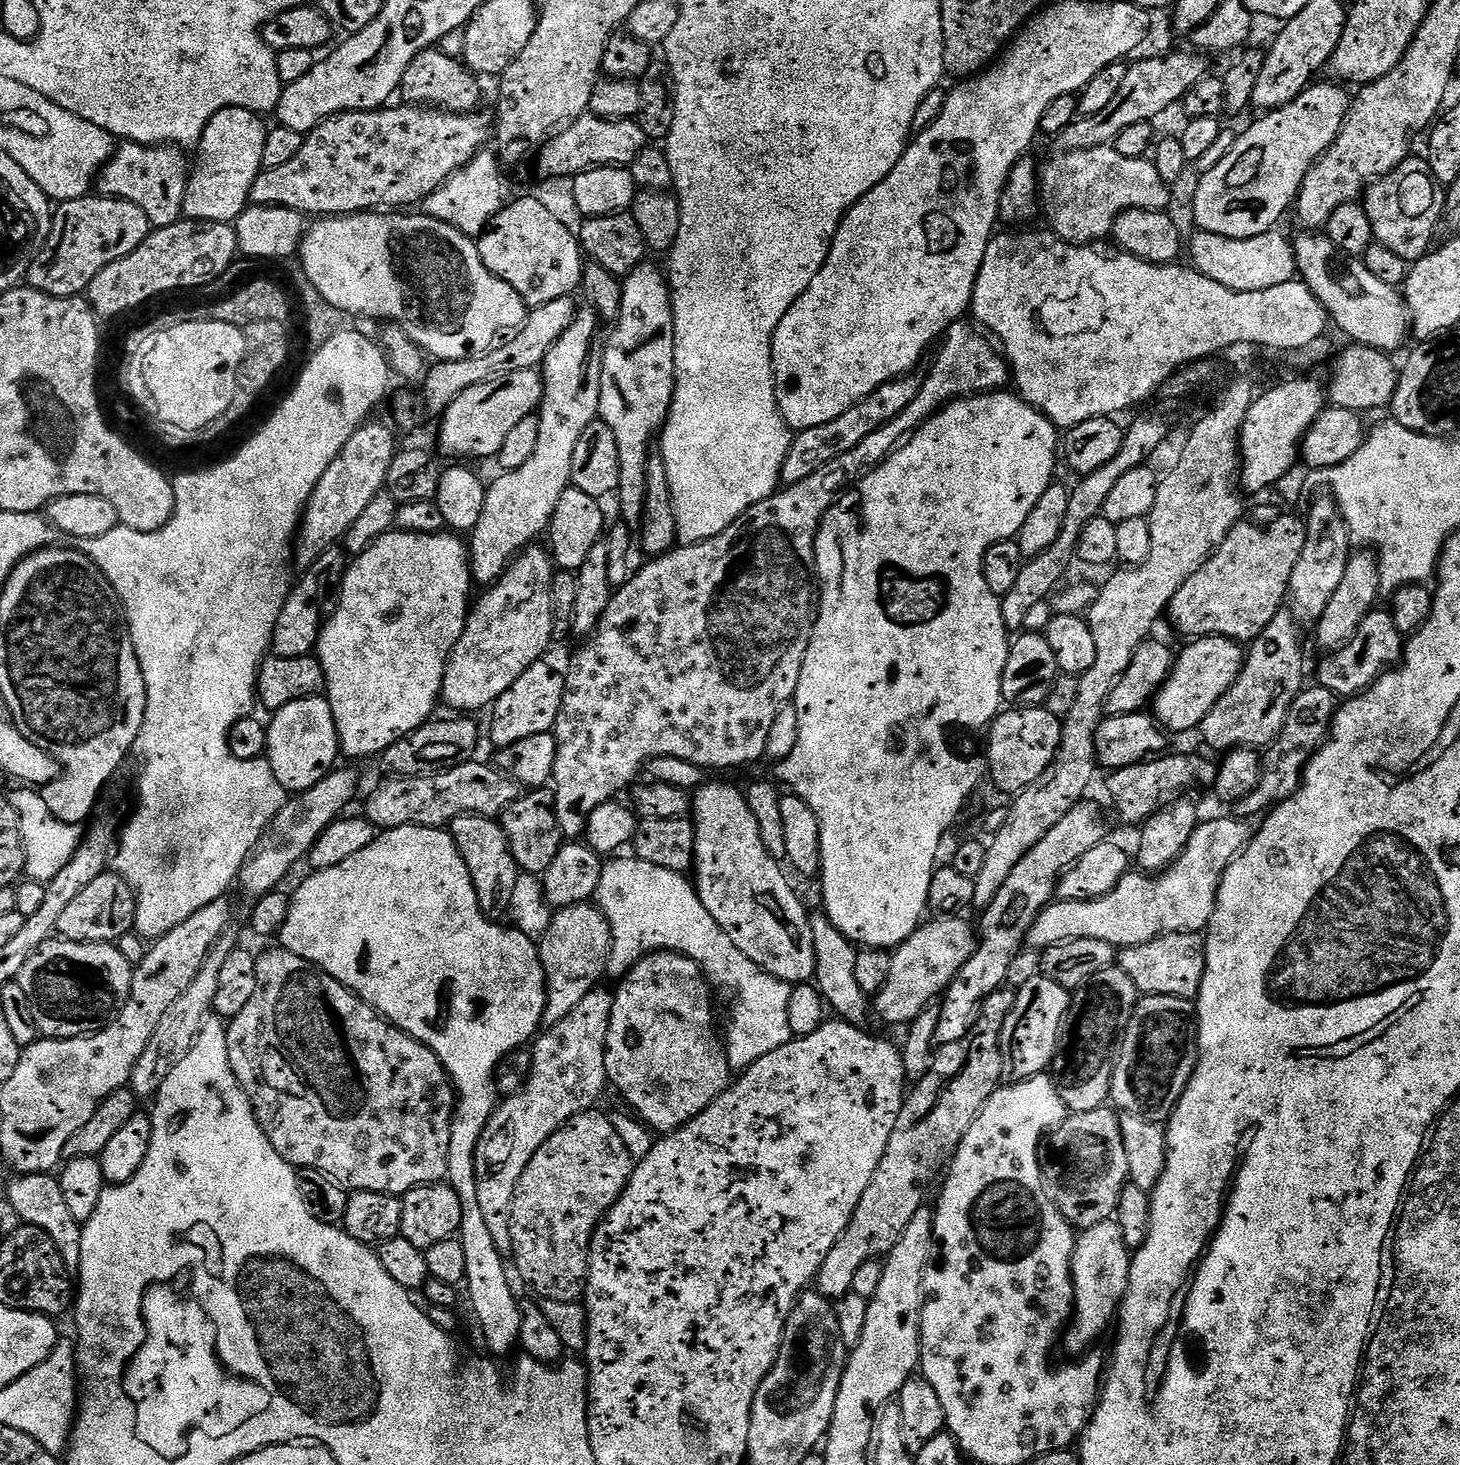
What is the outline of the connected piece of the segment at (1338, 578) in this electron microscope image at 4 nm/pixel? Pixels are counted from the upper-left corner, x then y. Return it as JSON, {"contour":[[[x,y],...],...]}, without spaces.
{"contour":[[[1331,498],[1313,502],[1312,509],[1304,520],[1304,529],[1306,542],[1302,546],[1302,554],[1298,554],[1298,566],[1294,566],[1294,574],[1290,574],[1288,596],[1290,604],[1293,604],[1291,607],[1301,617],[1304,615],[1309,622],[1315,622],[1326,610],[1326,602],[1330,602],[1334,590],[1338,590],[1338,585],[1342,582],[1342,574],[1346,574],[1346,562],[1354,544],[1348,535],[1348,527],[1340,509]]]}

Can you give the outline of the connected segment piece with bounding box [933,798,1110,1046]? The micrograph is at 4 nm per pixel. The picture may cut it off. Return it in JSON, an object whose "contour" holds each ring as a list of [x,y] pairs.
{"contour":[[[1085,798],[1075,804],[1050,830],[1050,834],[1046,834],[1025,854],[1014,866],[1014,870],[1010,870],[1010,878],[1002,882],[1002,890],[998,890],[987,908],[983,909],[981,916],[984,917],[980,920],[980,928],[978,924],[976,947],[959,974],[948,983],[939,1001],[933,1045],[949,1044],[958,1042],[958,1038],[966,1038],[966,1034],[980,1017],[980,1007],[984,1000],[1008,984],[1010,962],[1025,947],[1028,931],[1032,929],[1032,924],[1040,916],[1041,910],[1053,903],[1060,874],[1071,864],[1078,862],[1078,858],[1086,854],[1086,850],[1109,839],[1110,832],[1104,825],[1104,816],[1100,813],[1099,806],[1091,804],[1090,800]]]}

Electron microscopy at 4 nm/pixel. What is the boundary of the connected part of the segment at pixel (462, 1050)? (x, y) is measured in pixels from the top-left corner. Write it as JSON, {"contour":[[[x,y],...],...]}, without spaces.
{"contour":[[[411,824],[381,831],[376,840],[370,842],[366,850],[358,850],[354,858],[308,874],[291,897],[290,914],[286,914],[286,922],[278,934],[279,947],[315,964],[355,996],[361,996],[395,1028],[434,1050],[452,1082],[458,1097],[458,1111],[452,1118],[446,1182],[454,1194],[458,1194],[462,1210],[458,1239],[466,1254],[463,1283],[468,1284],[472,1312],[493,1352],[489,1353],[501,1358],[512,1347],[517,1347],[522,1304],[516,1301],[508,1285],[505,1253],[494,1246],[494,1234],[490,1234],[476,1205],[476,1151],[482,1130],[486,1130],[498,1103],[496,1067],[515,1048],[527,1045],[542,1028],[546,990],[537,941],[513,926],[503,928],[500,922],[485,916],[478,906],[478,894],[474,894],[474,882],[470,882],[470,870],[466,862],[462,862],[462,854],[458,854],[451,831],[444,828]]]}

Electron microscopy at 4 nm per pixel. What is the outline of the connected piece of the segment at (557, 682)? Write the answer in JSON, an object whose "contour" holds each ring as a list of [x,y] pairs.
{"contour":[[[537,662],[529,666],[526,674],[522,674],[522,678],[518,678],[518,682],[514,682],[514,686],[510,686],[510,690],[506,690],[506,694],[502,694],[502,698],[498,698],[492,705],[492,725],[486,728],[486,732],[487,735],[488,732],[492,735],[497,749],[510,746],[514,742],[522,742],[522,738],[546,734],[555,729],[558,710],[562,710],[564,676],[544,663]]]}

